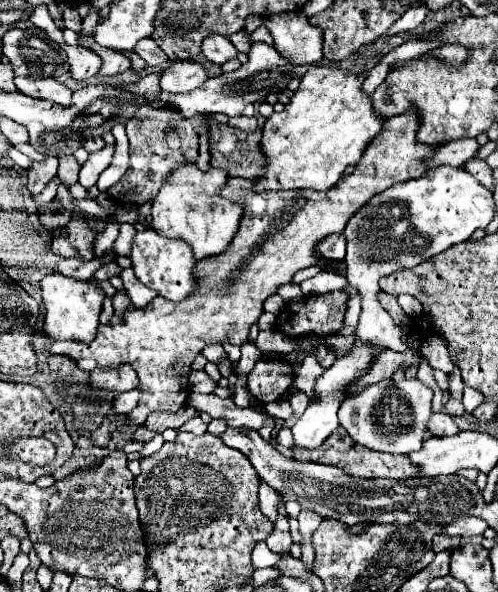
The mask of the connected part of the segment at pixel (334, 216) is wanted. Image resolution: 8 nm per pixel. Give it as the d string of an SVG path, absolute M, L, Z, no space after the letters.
M408 108L404 114L390 118L388 124L390 124L390 128L386 128L386 132L382 132L382 136L378 136L378 140L374 140L374 144L370 144L370 148L366 148L366 152L362 154L362 160L356 164L352 176L342 178L334 188L330 188L326 192L314 192L314 190L256 192L254 180L232 178L228 182L228 186L222 190L222 196L234 198L236 202L244 204L242 222L240 222L238 232L234 234L230 246L226 248L226 252L202 258L198 262L198 268L194 268L194 272L198 272L198 280L202 280L202 288L198 292L190 294L182 302L172 302L172 300L164 300L162 296L156 296L146 308L130 306L122 316L114 314L110 324L98 326L96 338L92 342L64 340L64 342L50 344L48 350L54 352L54 354L70 356L72 360L78 362L78 366L82 370L94 370L98 366L102 366L102 368L112 366L114 368L114 366L128 362L136 370L136 374L140 378L140 388L144 390L142 400L128 414L132 424L142 424L148 418L148 414L152 414L152 412L176 412L176 410L180 410L184 406L188 394L190 394L190 390L186 388L190 364L204 346L216 344L216 342L230 342L230 344L240 346L242 342L246 342L250 328L258 322L260 314L264 312L262 306L264 306L266 298L276 294L276 290L286 302L298 302L304 296L302 288L298 284L286 284L286 282L292 282L296 272L310 268L310 266L314 266L322 260L316 246L326 236L344 232L344 228L346 228L348 220L354 216L354 212L358 212L372 196L384 192L386 188L390 188L396 182L418 178L418 176L422 176L422 172L428 172L426 162L434 156L434 152L440 146L422 144L416 138L418 128L420 128L418 110Z

